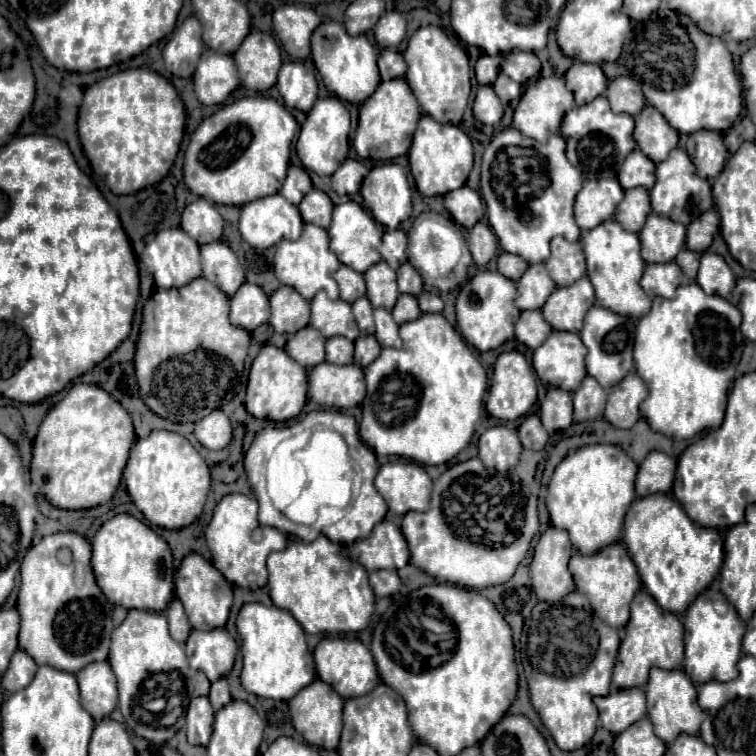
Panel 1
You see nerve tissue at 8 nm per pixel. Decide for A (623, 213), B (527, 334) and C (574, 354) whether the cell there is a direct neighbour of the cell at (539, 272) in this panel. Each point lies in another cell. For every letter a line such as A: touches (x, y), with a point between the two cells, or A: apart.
A: apart
B: touches (530, 309)
C: apart

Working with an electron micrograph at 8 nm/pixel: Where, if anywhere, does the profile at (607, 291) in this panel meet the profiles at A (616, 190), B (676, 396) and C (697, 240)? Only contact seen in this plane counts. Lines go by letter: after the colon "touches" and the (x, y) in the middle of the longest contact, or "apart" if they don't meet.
A: touches (598, 224)
B: touches (645, 315)
C: apart

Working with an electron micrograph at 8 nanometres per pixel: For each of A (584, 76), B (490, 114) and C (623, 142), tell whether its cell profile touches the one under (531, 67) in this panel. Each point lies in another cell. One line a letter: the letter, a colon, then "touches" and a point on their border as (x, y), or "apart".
A: apart
B: apart
C: apart

